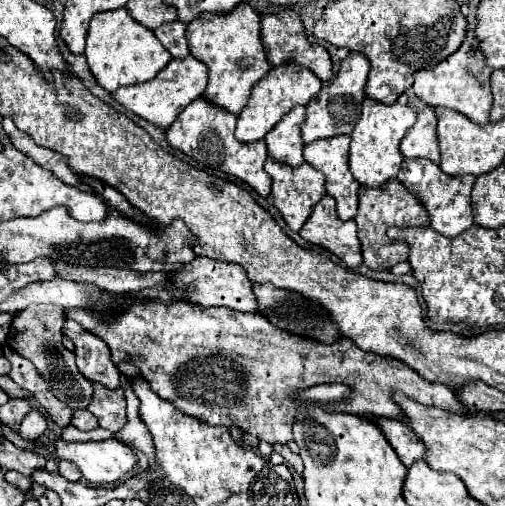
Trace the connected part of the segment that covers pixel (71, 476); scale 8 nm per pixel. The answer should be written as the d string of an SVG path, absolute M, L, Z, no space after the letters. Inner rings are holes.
M59 460L59 474L67 480L79 480L81 474L79 474L79 468L71 462L65 462L65 460Z

